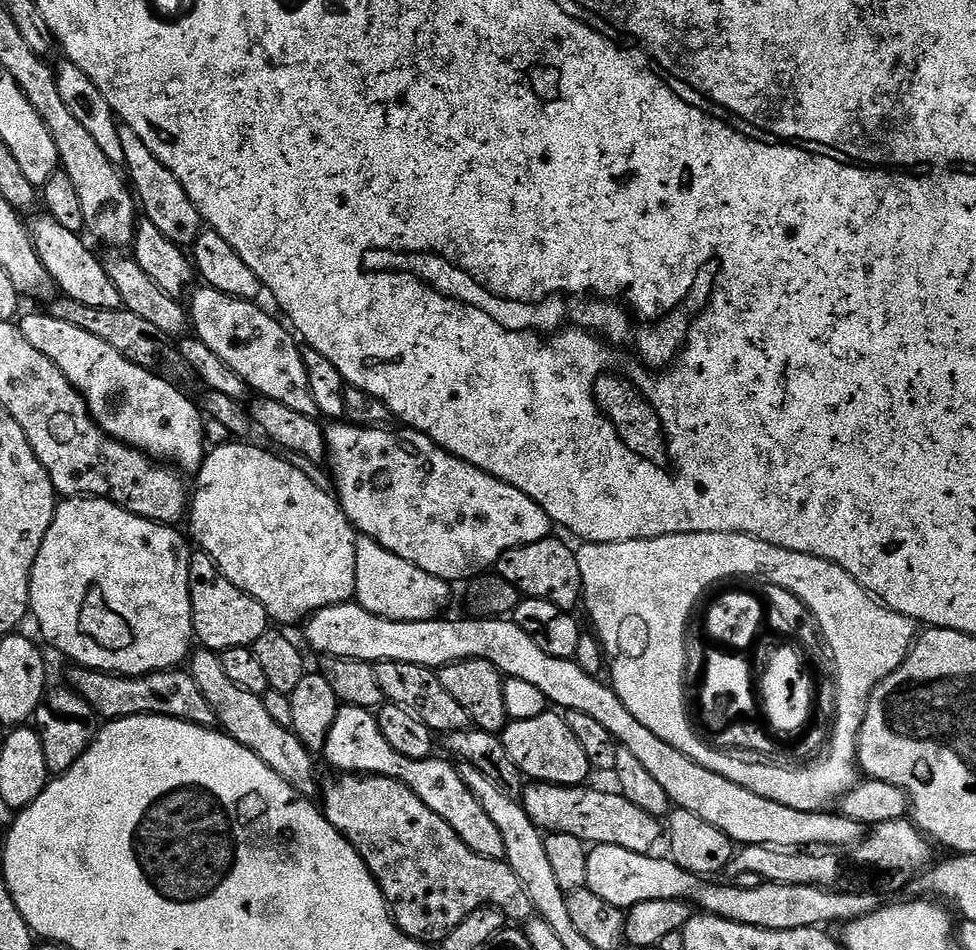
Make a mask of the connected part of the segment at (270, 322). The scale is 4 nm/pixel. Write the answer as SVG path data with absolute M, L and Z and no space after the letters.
M207 286L198 288L191 293L190 303L190 324L195 335L206 342L206 346L210 346L210 350L214 350L214 354L218 354L218 358L222 358L222 362L234 370L234 374L242 374L257 397L282 402L282 406L290 406L290 410L298 410L298 414L316 416L297 337L270 313L263 312L259 303L239 300Z

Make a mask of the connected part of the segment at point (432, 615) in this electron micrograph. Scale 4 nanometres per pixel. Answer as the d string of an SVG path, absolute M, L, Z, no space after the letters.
M357 535L356 538L356 594L355 603L362 605L370 614L390 618L394 622L422 622L435 620L448 604L449 581L434 578L426 570L418 570L406 558L390 554L374 538Z

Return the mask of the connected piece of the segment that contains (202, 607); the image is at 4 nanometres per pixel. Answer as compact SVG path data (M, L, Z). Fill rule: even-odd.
M197 551L190 562L190 606L192 630L197 641L205 649L217 654L231 648L251 648L270 631L270 617L250 594L238 590L230 578L226 578L205 552Z

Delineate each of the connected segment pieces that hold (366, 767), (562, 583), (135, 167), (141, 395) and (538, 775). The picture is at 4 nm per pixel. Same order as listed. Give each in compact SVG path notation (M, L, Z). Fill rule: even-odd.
M341 707L326 738L322 756L336 767L337 773L385 776L410 786L410 790L414 790L414 794L418 794L418 798L422 798L422 802L426 802L426 806L430 806L430 810L434 810L438 818L454 826L458 838L462 838L462 842L466 842L466 846L470 846L474 854L482 854L482 858L504 860L506 842L502 842L502 834L498 826L494 826L490 814L486 814L486 810L482 808L482 802L478 802L470 786L466 786L466 782L460 777L459 767L448 758L415 760L406 758L406 754L398 754L398 750L394 750L394 746L386 742L379 719L369 709Z
M549 538L542 542L534 542L530 546L518 546L506 550L502 554L502 558L498 558L494 569L495 575L510 582L510 585L520 591L521 597L530 600L545 600L546 602L554 602L554 606L566 608L569 610L575 609L575 604L581 603L584 595L584 587L582 586L582 570L578 570L578 558L575 551L570 547L567 548L562 541L557 538Z
M120 124L120 137L126 176L143 215L154 222L154 226L158 226L158 230L162 230L162 234L170 238L170 242L181 246L195 244L202 231L200 211L194 206L194 202L190 202L186 190L182 190L182 182L178 182L178 178L174 178L174 174L170 174L170 170L166 170L166 166L162 166L162 162L158 162L158 158L154 158L150 150L146 150L146 142L142 142L142 138L138 138L138 134L130 130L130 126Z
M47 311L26 316L19 321L26 342L30 342L34 350L42 350L42 354L62 370L88 403L92 421L101 432L139 452L147 452L157 462L175 466L181 473L199 473L206 455L206 416L199 403L195 404L186 393L180 392L184 390L153 369L122 358L122 354L118 354L114 346L106 346L102 338L94 338L94 334L70 322L62 322Z
M549 710L538 714L538 718L511 721L504 729L502 739L506 754L510 754L512 761L520 767L529 781L580 786L589 779L589 773L593 771L582 745L578 743L578 738L574 738L570 726L566 726L559 711Z

